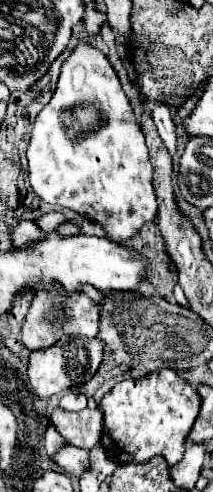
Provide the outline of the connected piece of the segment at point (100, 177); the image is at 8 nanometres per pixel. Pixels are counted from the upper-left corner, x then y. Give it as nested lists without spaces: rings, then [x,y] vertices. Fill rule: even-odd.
[[[79,41],[79,45],[63,63],[57,89],[33,123],[27,159],[29,183],[45,203],[73,209],[83,217],[103,225],[107,237],[113,241],[125,243],[145,223],[157,221],[159,207],[151,183],[153,167],[147,155],[145,135],[137,123],[129,97],[125,95],[115,69],[111,67],[109,59],[89,41]]]

